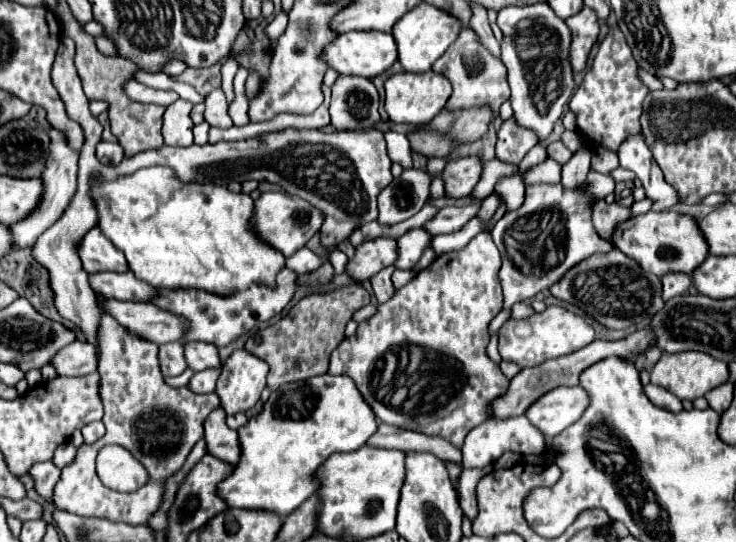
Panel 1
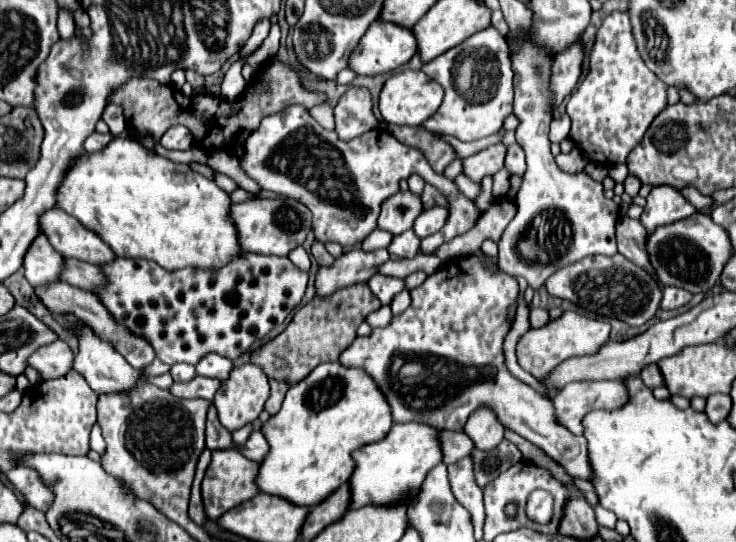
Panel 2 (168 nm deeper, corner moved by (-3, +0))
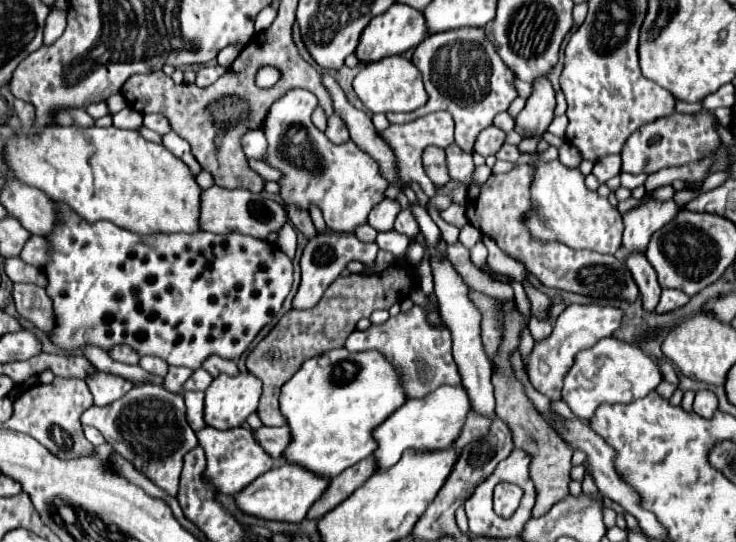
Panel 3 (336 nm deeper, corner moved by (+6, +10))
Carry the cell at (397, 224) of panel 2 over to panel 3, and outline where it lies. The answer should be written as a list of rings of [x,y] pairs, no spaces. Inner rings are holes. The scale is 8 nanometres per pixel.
[[[383,199],[371,213],[369,213],[369,225],[375,231],[391,231],[395,217],[399,213],[399,203],[395,199]]]

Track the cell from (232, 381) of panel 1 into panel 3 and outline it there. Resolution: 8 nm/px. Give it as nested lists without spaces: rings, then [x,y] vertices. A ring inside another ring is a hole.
[[[239,373],[237,377],[219,375],[205,391],[205,423],[221,431],[241,427],[247,421],[247,417],[257,411],[259,397],[261,397],[261,381],[251,373]]]

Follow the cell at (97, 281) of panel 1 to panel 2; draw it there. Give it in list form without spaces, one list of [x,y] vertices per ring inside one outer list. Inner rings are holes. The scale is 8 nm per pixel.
[[[66,259],[66,269],[62,271],[60,279],[74,285],[74,287],[86,289],[86,291],[92,291],[96,287],[106,287],[106,283],[108,283],[108,279],[100,271],[100,267],[90,265],[90,263],[82,263],[76,259]]]

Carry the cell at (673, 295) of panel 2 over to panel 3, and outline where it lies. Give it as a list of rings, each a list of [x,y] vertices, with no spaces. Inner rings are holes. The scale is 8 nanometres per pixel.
[[[663,289],[661,301],[657,305],[657,313],[669,313],[675,309],[681,309],[689,303],[689,297],[677,289]]]

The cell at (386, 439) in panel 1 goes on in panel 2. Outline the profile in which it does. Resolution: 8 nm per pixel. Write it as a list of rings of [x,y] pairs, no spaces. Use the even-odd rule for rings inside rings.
[[[440,431],[440,451],[444,451],[444,463],[452,465],[456,461],[460,461],[462,457],[470,455],[474,449],[470,437],[460,431]]]

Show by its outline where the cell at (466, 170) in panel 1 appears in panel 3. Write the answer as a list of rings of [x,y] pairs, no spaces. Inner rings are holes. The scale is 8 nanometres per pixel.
[[[487,127],[479,133],[479,137],[475,141],[475,153],[483,155],[483,157],[495,155],[503,143],[505,143],[505,131],[499,127]]]

